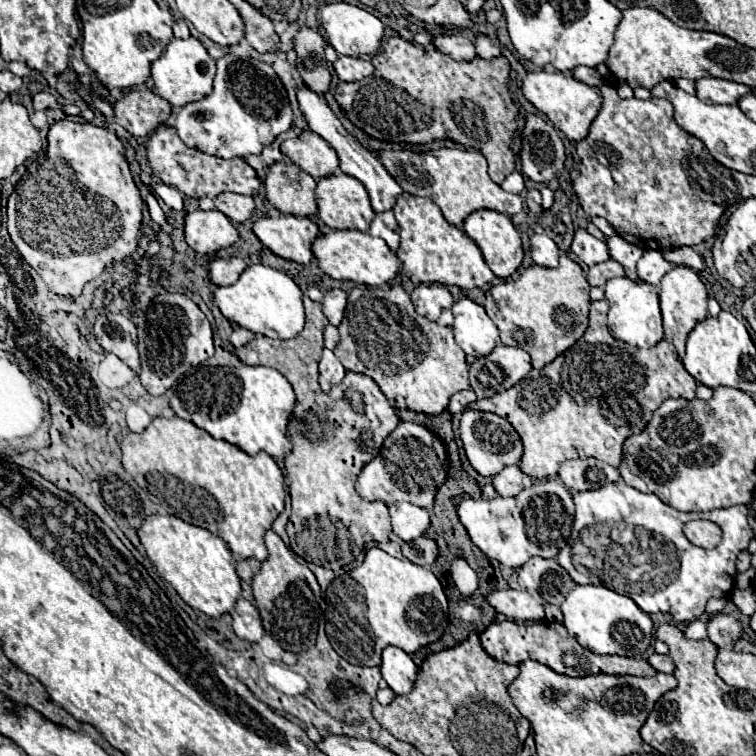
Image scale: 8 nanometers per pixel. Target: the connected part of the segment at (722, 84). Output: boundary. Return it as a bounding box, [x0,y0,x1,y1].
[696,78,752,104]

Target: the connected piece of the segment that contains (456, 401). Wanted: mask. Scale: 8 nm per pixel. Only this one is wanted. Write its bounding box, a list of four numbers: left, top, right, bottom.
[448,390,476,414]

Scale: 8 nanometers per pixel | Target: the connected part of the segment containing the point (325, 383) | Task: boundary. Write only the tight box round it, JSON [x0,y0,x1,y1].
[320,348,346,392]

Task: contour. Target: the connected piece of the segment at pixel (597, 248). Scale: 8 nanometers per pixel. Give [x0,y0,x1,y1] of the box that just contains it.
[572,230,610,266]

